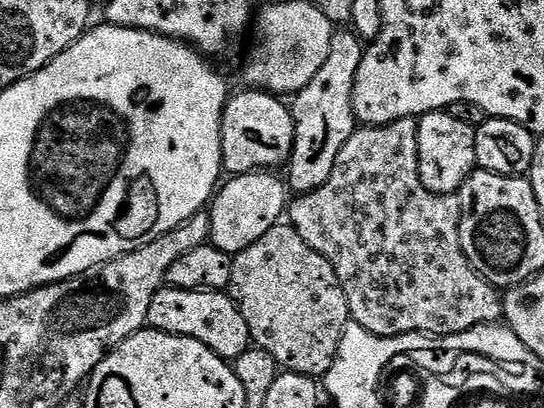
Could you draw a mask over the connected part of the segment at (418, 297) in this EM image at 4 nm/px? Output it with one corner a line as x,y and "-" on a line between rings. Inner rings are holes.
406,117
397,119
388,125
369,125
356,128
355,134
341,147
341,155
337,155
337,163
333,163
333,172
317,191
312,193
300,193
290,202
289,223
329,263
333,263
333,271
337,271
337,279
341,279
341,287
347,296
351,321
365,331
369,331
378,337
396,337
406,333
428,333
431,337
448,337
469,331
478,325
493,325
504,320
503,297
500,290
490,285
480,273
465,259
465,251
461,247
461,215
463,208
458,196
450,193
434,193
421,183
421,171
419,170
419,148
417,147
417,135
419,123
416,118

